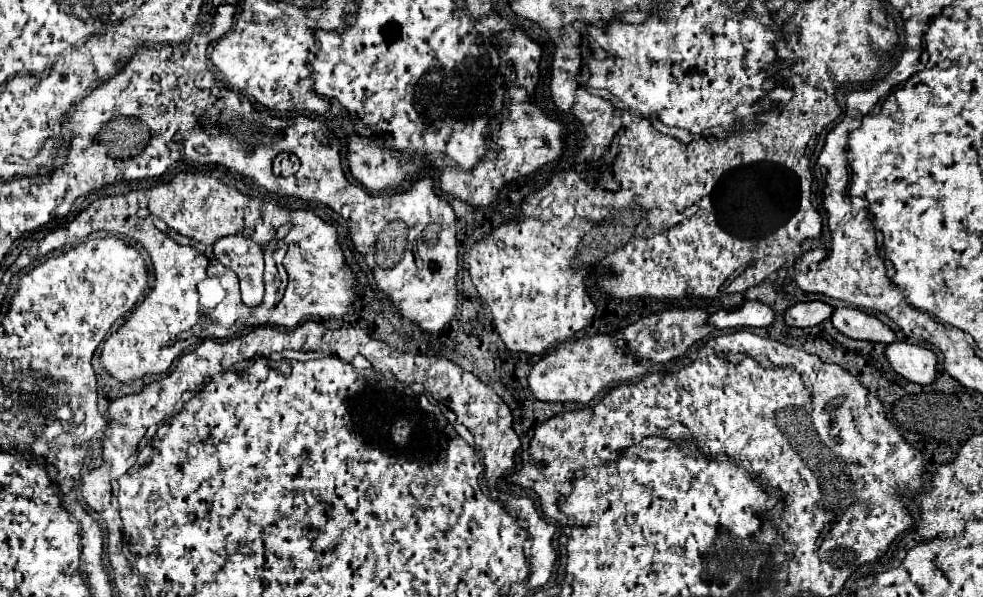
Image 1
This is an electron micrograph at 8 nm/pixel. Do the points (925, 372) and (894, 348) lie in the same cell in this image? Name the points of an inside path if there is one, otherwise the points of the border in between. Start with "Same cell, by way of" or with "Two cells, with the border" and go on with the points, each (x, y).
Same cell, by way of (925, 373)

